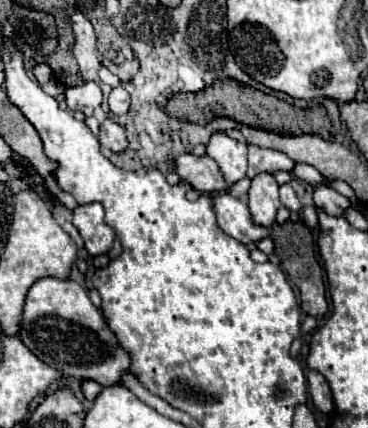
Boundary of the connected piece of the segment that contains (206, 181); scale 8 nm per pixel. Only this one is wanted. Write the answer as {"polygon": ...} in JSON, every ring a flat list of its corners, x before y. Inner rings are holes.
{"polygon":[[182,154,176,158,176,164,178,164,178,176,190,182,200,192,214,194,230,190,230,184,222,178,218,164,210,156]]}

